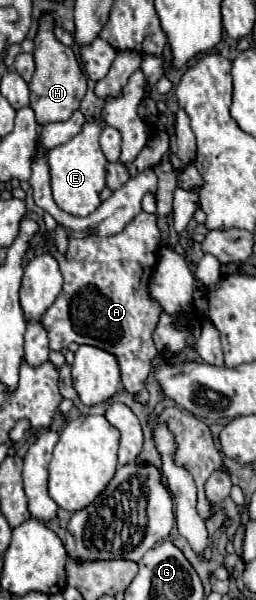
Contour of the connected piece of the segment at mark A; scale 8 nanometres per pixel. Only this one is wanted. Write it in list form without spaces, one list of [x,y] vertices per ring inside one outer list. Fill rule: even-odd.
[[[141,212],[133,222],[125,226],[123,232],[115,236],[87,236],[87,238],[69,238],[67,254],[59,254],[51,244],[51,254],[57,258],[61,274],[63,274],[63,290],[57,300],[43,314],[41,322],[49,332],[51,350],[63,350],[71,342],[99,346],[117,356],[121,366],[121,382],[127,392],[135,394],[141,402],[147,402],[145,380],[151,374],[151,362],[157,356],[157,348],[153,344],[153,330],[159,322],[159,304],[149,294],[149,280],[159,256],[159,240],[161,232],[157,228],[157,216]]]

